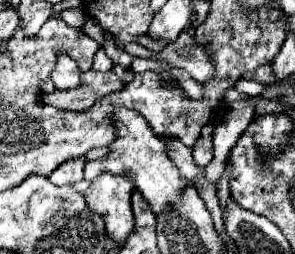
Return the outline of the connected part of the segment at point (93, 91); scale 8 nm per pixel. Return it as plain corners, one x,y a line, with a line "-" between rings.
89,70
83,74
83,82
75,90
55,90
53,94
43,96
45,104
55,106
57,110
69,110
69,112
85,112
89,110
99,98
103,98
109,92
121,90
123,82
113,72
95,72

